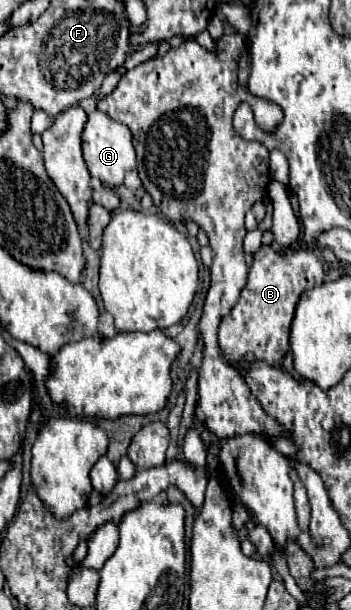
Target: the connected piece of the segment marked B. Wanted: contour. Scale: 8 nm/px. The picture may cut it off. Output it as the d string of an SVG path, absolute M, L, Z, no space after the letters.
M261 246L253 254L253 264L249 268L249 280L241 290L237 304L221 318L219 324L219 346L227 362L243 372L245 362L263 360L269 366L279 366L289 352L289 326L293 312L303 290L319 286L325 282L325 266L321 256L313 248L291 248L285 254Z

